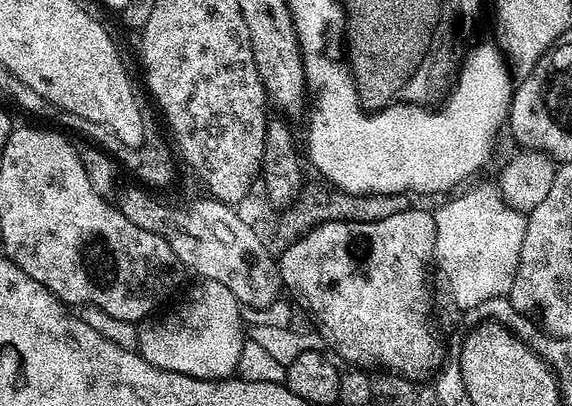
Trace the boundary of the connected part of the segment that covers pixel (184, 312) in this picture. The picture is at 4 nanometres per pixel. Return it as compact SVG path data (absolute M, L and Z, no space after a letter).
M200 279L177 311L161 319L149 317L136 327L135 350L158 369L189 375L195 379L226 379L235 372L245 332L240 332L241 303L230 289L217 281Z

